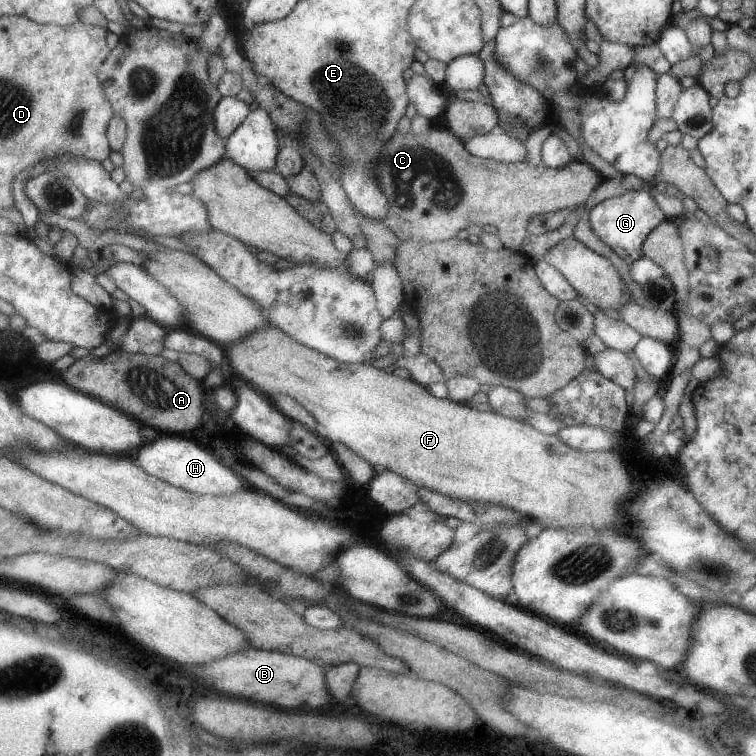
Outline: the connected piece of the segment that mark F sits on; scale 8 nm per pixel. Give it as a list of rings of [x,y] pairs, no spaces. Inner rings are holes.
[[[273,324],[267,325],[255,330],[243,340],[231,343],[225,347],[227,356],[230,359],[232,368],[236,370],[235,374],[240,376],[255,387],[259,392],[268,396],[274,394],[282,394],[290,396],[300,402],[317,420],[319,424],[327,430],[326,442],[342,442],[354,450],[359,456],[368,460],[374,467],[383,468],[383,470],[392,470],[401,476],[412,480],[417,486],[429,487],[431,490],[441,491],[443,494],[452,496],[456,499],[465,499],[469,502],[493,503],[496,505],[511,507],[513,510],[521,510],[521,514],[525,514],[531,521],[539,522],[543,529],[555,528],[573,528],[591,527],[597,530],[604,528],[623,528],[623,520],[621,520],[621,504],[625,500],[629,500],[633,495],[631,488],[631,480],[629,474],[625,471],[621,458],[617,454],[609,451],[580,451],[569,448],[563,444],[556,435],[546,435],[538,431],[531,425],[520,421],[519,419],[511,419],[494,413],[493,411],[477,411],[469,404],[461,404],[453,402],[449,398],[437,398],[429,391],[429,387],[422,385],[420,382],[412,378],[400,378],[397,374],[385,372],[384,369],[376,368],[367,363],[344,363],[338,361],[332,356],[322,353],[320,350],[307,346],[305,343],[299,342],[293,335],[287,334],[281,327]]]

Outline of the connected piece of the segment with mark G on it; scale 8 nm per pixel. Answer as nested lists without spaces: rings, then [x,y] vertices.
[[[648,188],[612,197],[606,202],[595,205],[590,209],[588,215],[589,226],[594,234],[601,242],[607,244],[627,266],[642,257],[641,250],[645,237],[661,221],[665,220],[667,218],[651,197]]]

